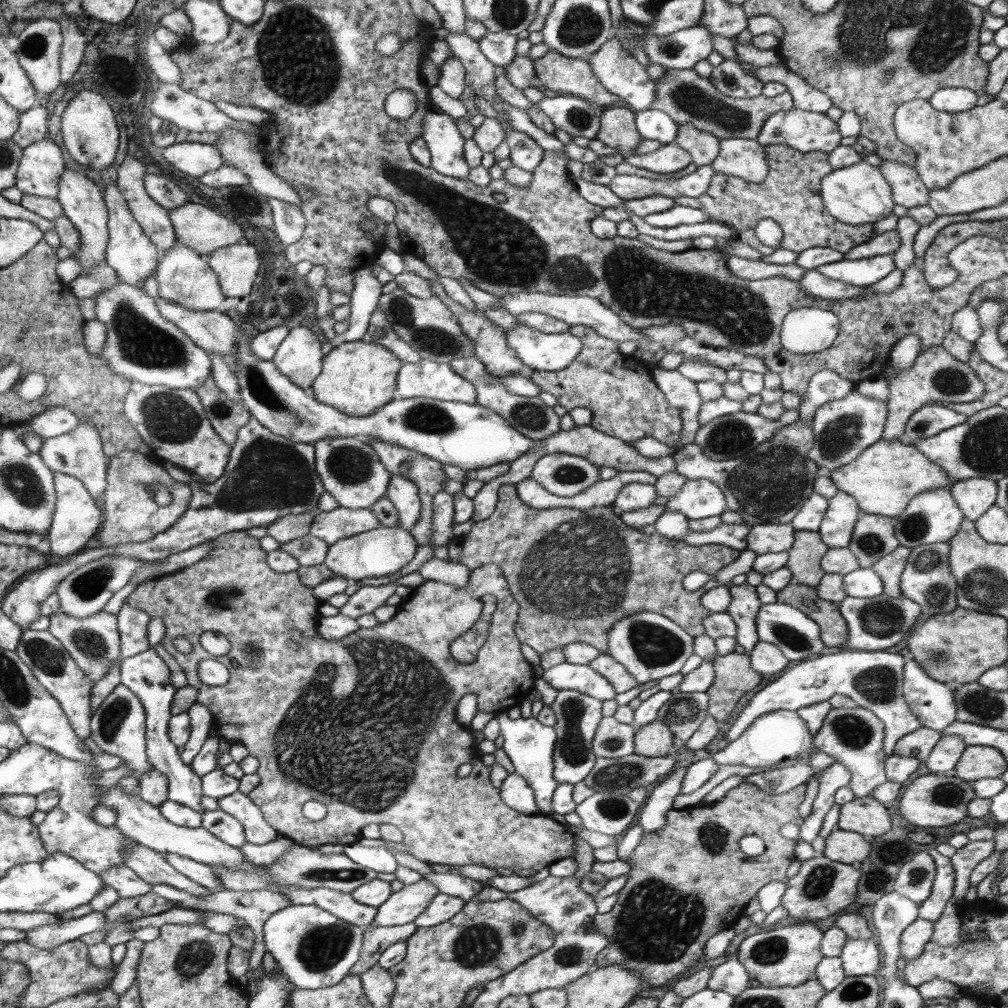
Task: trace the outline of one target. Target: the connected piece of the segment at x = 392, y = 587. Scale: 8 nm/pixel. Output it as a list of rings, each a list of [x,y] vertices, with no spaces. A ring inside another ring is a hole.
[[[394,582],[380,586],[362,586],[349,596],[347,603],[339,608],[339,612],[352,619],[373,613],[376,608],[385,604],[390,595],[395,593],[396,587],[397,584]]]

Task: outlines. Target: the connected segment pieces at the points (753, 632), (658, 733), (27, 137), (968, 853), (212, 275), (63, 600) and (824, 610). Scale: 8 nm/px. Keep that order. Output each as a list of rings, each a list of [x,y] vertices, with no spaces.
[[[747,582],[729,587],[732,600],[726,612],[737,626],[736,642],[742,645],[747,654],[759,641],[755,623],[760,606],[762,606],[757,590]]]
[[[658,720],[635,731],[635,753],[650,758],[666,756],[673,751],[673,732]]]
[[[40,105],[25,110],[19,116],[19,127],[11,139],[22,148],[44,139],[49,115],[48,109]]]
[[[971,840],[957,849],[956,853],[949,858],[955,870],[955,886],[953,896],[963,901],[968,892],[970,875],[975,866],[978,866],[982,860],[986,860],[995,849],[995,840]]]
[[[182,244],[171,246],[160,255],[155,268],[155,279],[159,284],[160,297],[190,310],[218,311],[225,297],[218,282],[218,275],[212,267],[202,261],[200,255],[192,248]]]
[[[106,555],[79,566],[58,583],[55,593],[58,595],[59,610],[76,618],[86,618],[100,612],[115,592],[131,582],[131,576],[134,576],[143,564],[145,561],[137,558]]]
[[[788,583],[777,590],[775,602],[793,606],[817,622],[826,646],[840,646],[846,642],[848,625],[839,611],[839,603],[822,600],[815,587]]]

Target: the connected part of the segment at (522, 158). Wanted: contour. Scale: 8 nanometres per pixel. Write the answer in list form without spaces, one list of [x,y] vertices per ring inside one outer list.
[[[507,128],[505,141],[509,146],[509,157],[514,166],[532,172],[540,164],[544,148],[527,134],[514,128]]]

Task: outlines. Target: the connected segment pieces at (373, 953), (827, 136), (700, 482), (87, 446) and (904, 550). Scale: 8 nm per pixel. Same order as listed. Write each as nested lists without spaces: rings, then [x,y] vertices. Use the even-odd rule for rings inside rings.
[[[413,923],[395,925],[395,926],[370,926],[365,928],[362,934],[362,950],[360,959],[350,969],[350,975],[360,976],[372,966],[377,965],[382,953],[388,946],[396,942],[405,942],[416,931]]]
[[[798,108],[772,113],[762,125],[755,138],[762,146],[783,144],[795,148],[800,152],[832,152],[840,146],[841,134],[838,132],[838,123],[828,118],[827,113],[808,112]]]
[[[706,478],[690,480],[682,486],[679,499],[672,505],[678,506],[689,520],[700,520],[720,516],[727,509],[727,502],[714,482]]]
[[[80,422],[76,429],[68,435],[46,436],[44,444],[42,444],[42,450],[38,454],[53,474],[58,472],[78,479],[87,488],[92,498],[98,503],[102,502],[103,492],[107,487],[108,456],[104,454],[102,439],[100,439],[100,435],[98,435],[98,431],[96,431],[96,427],[92,425],[92,422]]]
[[[900,546],[894,552],[886,554],[886,556],[880,558],[871,566],[871,569],[882,579],[884,594],[892,598],[902,595],[899,584],[910,554],[910,549],[906,546]]]

